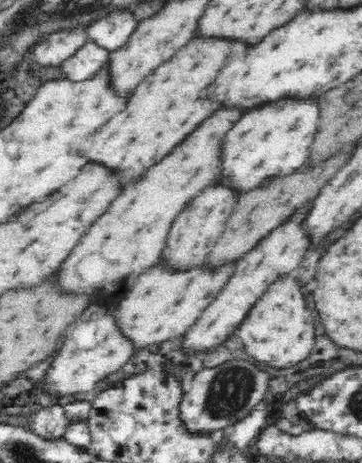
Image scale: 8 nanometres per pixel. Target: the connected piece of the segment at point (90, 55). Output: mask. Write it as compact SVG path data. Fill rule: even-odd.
M88 41L69 60L61 63L60 69L64 79L86 81L94 79L106 63L108 63L108 50Z

